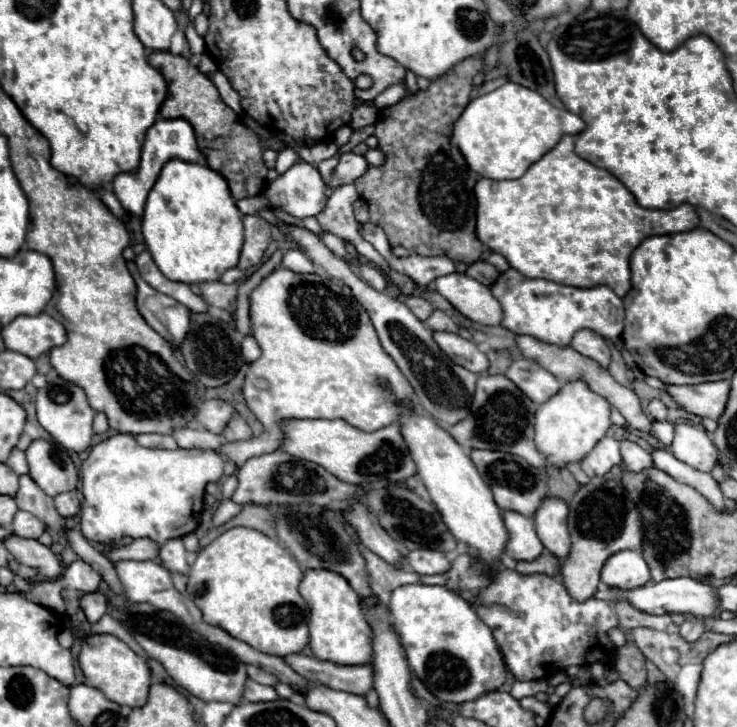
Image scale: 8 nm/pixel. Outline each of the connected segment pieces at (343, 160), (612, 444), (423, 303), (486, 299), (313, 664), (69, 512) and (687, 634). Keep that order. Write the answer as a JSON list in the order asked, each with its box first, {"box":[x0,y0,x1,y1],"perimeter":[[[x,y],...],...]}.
[{"box":[328,152,368,188],"perimeter":[[[342,152],[338,166],[334,168],[328,184],[330,188],[338,188],[342,184],[350,184],[356,178],[360,178],[364,172],[368,170],[368,162],[364,156],[360,154],[352,154],[352,152]]]},{"box":[580,438,622,478],"perimeter":[[[602,438],[594,450],[584,456],[580,460],[580,466],[582,470],[594,478],[594,476],[604,476],[612,466],[618,466],[622,464],[622,456],[620,456],[620,442],[614,440],[614,438]]]},{"box":[404,296,434,322],"perimeter":[[[406,296],[406,300],[404,300],[404,304],[412,310],[412,314],[416,314],[416,318],[420,318],[422,322],[424,320],[428,320],[428,316],[434,312],[434,306],[428,302],[428,300],[424,300],[424,298],[420,298],[420,296]]]},{"box":[434,272,502,326],"perimeter":[[[454,272],[436,278],[434,288],[466,318],[486,326],[498,326],[502,322],[500,304],[490,294],[488,286],[476,282],[474,278]]]},{"box":[284,654,374,696],"perimeter":[[[290,654],[284,658],[286,664],[310,682],[326,684],[334,690],[344,690],[352,694],[366,696],[374,688],[374,670],[366,666],[338,666],[332,662],[322,662],[304,654]]]},{"box":[54,492,80,518],"perimeter":[[[64,492],[64,494],[58,494],[54,498],[54,506],[56,506],[56,512],[62,516],[62,518],[70,518],[70,516],[76,516],[80,512],[80,500],[76,496],[76,492]]]},{"box":[680,616,706,642],"perimeter":[[[686,616],[686,620],[680,624],[680,636],[684,640],[688,640],[688,642],[698,640],[704,632],[706,632],[704,624],[698,618],[694,618],[694,616]]]}]

